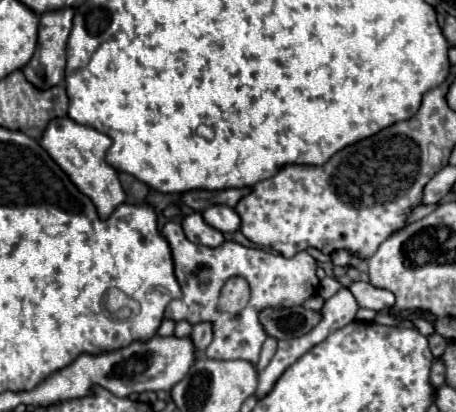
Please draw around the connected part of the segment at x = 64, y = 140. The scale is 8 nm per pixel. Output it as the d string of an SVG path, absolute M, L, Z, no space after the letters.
M64 116L64 118L50 120L50 124L46 126L46 130L40 138L40 144L54 158L54 162L70 176L70 180L78 186L78 190L96 204L98 214L102 218L108 218L114 212L114 208L126 200L126 194L118 182L116 170L112 166L108 166L104 160L106 150L112 144L112 140L106 134L96 132L94 128L82 126L74 120L70 120L68 116Z

